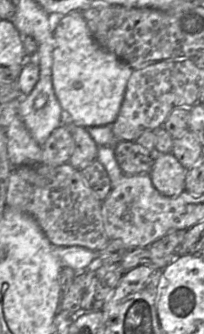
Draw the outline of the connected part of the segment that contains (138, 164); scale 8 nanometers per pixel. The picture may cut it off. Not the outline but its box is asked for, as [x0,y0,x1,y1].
[114,141,155,175]

